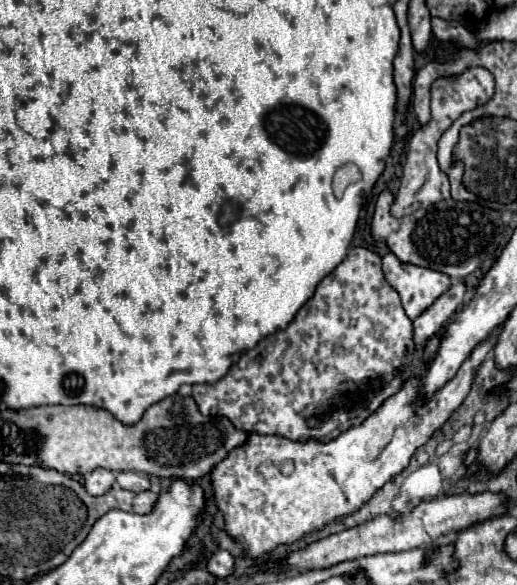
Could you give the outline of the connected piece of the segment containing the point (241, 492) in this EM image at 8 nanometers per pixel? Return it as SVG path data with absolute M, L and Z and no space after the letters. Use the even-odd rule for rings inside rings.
M496 334L476 346L454 380L440 388L430 402L420 404L420 382L408 380L406 386L396 396L388 398L362 426L350 428L328 444L314 440L292 442L282 436L252 434L246 444L234 448L212 470L212 492L224 514L226 532L232 538L240 538L246 546L244 554L256 560L262 554L270 554L276 546L294 544L306 534L318 532L358 512L386 482L408 466L412 454L424 446L464 402L472 386L472 370L482 364L494 340ZM288 460L294 464L294 472L284 476L280 468Z

